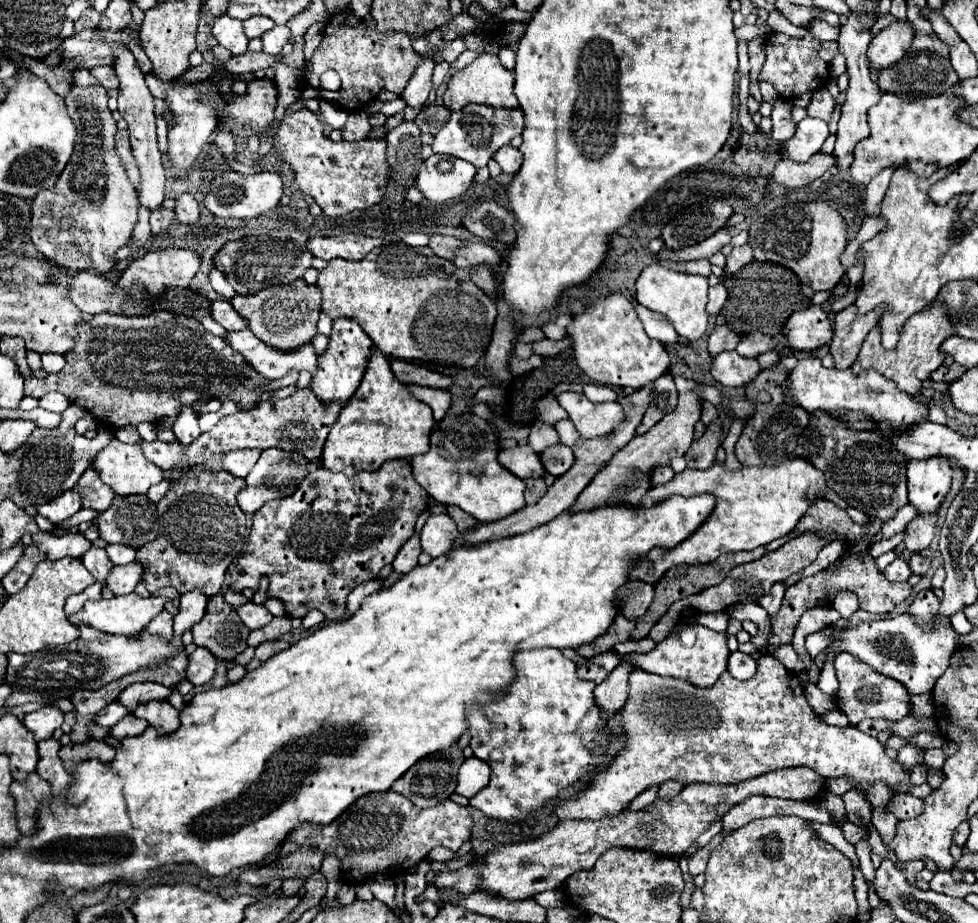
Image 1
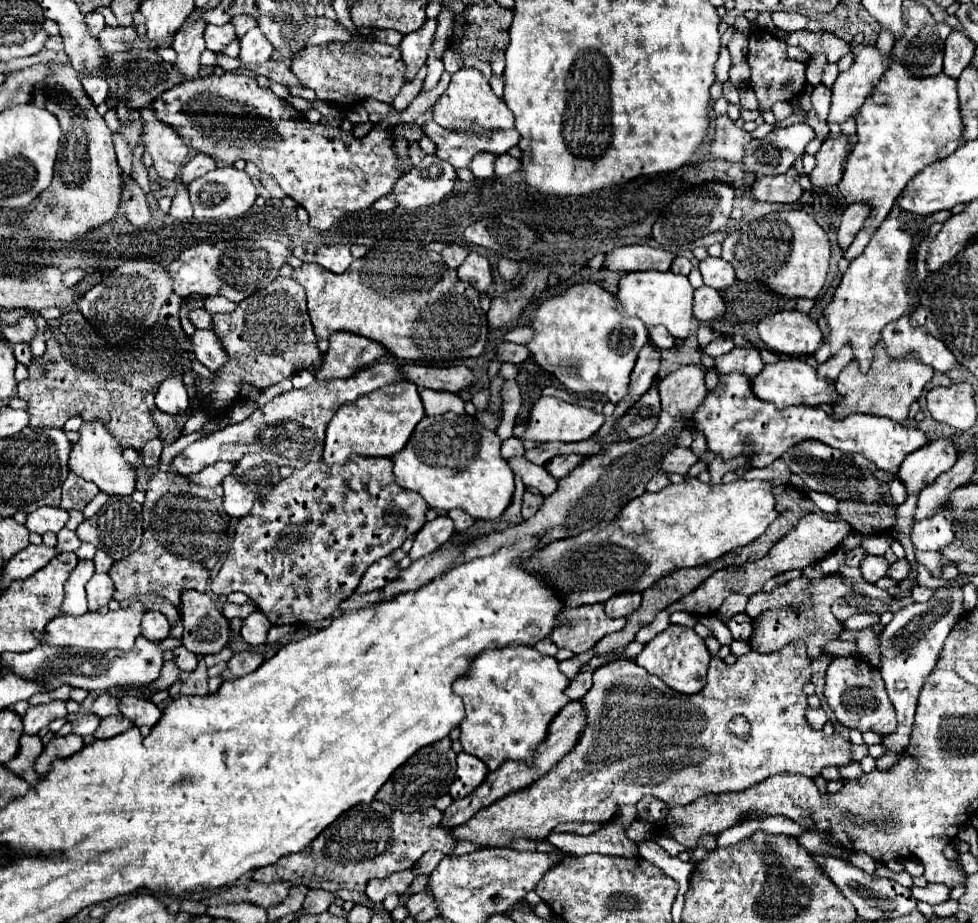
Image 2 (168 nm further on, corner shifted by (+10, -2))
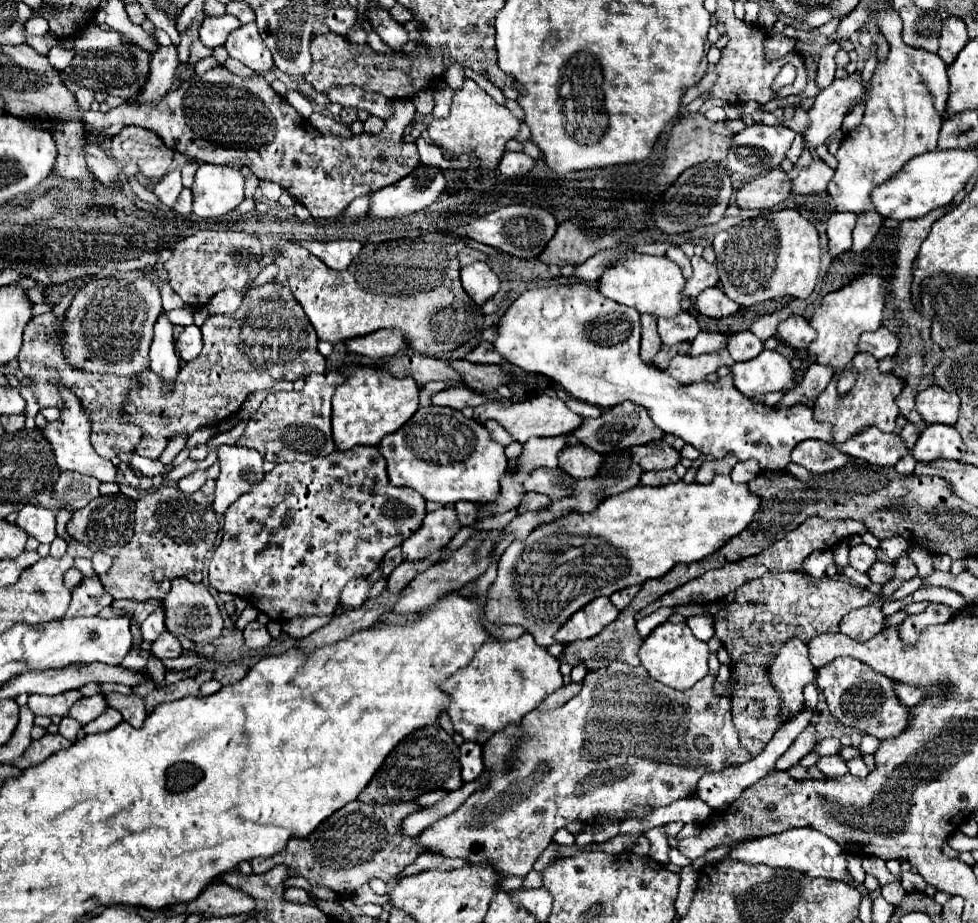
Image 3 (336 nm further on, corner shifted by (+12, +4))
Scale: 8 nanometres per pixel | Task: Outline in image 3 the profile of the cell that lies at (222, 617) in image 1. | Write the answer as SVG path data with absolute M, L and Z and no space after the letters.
M175 578L171 582L169 594L163 598L163 610L165 610L165 626L171 634L183 634L195 644L215 642L221 636L223 618L215 598L209 594L209 588L203 582L193 584L187 578Z

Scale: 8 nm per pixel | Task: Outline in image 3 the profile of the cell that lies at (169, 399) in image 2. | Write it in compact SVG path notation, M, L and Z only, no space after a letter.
M161 312L159 322L153 328L153 344L151 344L151 370L157 372L169 388L169 382L179 372L179 358L175 352L175 338L173 338L173 324L167 318L167 312Z

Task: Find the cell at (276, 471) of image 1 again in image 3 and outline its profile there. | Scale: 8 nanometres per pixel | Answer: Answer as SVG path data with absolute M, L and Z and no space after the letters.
M219 446L221 474L217 478L215 498L211 508L223 514L241 494L263 478L263 456L243 446Z

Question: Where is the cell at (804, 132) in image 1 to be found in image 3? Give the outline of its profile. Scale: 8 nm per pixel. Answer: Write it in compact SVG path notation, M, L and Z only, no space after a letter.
M753 124L749 128L745 128L743 132L735 134L729 146L729 154L725 158L725 166L727 170L741 174L743 178L755 178L755 176L763 176L767 174L767 170L777 168L783 160L785 154L789 150L789 146L793 144L795 132L787 126L765 126L765 124Z

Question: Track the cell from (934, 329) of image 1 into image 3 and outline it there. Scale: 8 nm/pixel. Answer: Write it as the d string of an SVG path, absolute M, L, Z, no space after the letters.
M859 352L853 358L851 368L853 368L853 372L857 372L857 380L855 380L855 386L849 390L849 394L841 400L837 396L837 384L835 384L837 378L833 378L813 406L815 420L829 422L833 426L831 444L835 444L835 446L847 442L851 436L859 434L863 428L869 428L869 426L875 426L881 432L893 432L895 420L899 416L899 408L895 404L895 398L903 390L903 380L897 380L897 376L893 376L893 374L879 372L877 360L873 356L863 354L863 352Z

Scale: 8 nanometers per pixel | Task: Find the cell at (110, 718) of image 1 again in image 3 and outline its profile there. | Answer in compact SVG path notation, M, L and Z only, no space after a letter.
M63 718L61 720L61 724L59 724L59 734L63 736L63 738L67 738L67 740L71 740L71 742L75 742L75 736L77 736L77 732L79 732L79 722L77 720L73 720L73 718Z

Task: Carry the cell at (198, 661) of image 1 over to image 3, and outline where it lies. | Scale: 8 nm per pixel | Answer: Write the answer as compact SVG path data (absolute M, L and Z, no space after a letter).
M167 630L151 644L151 654L157 658L179 658L183 654L181 642Z

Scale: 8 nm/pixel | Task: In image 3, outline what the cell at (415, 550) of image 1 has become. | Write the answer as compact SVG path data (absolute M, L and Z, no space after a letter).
M365 576L353 578L353 580L343 588L343 592L339 594L339 606L343 608L343 612L361 608L361 604L367 600L369 590L371 590L371 584L369 584L369 580L367 580Z

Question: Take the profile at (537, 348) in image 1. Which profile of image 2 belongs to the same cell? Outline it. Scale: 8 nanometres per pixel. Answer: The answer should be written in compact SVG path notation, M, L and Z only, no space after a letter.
M503 342L503 344L499 346L499 350L497 350L497 356L499 356L499 358L503 358L505 362L521 364L521 362L525 362L525 360L531 356L531 352L529 352L529 348L527 348L525 344Z

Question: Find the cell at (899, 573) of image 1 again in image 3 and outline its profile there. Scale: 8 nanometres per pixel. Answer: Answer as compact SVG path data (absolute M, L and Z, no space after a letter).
M859 544L859 546L855 546L855 548L849 550L849 564L855 570L867 572L873 562L875 562L875 550L869 548L867 544Z

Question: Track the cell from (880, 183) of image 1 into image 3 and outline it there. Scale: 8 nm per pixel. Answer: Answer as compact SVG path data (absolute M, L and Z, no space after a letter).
M835 212L827 220L827 240L829 240L829 254L835 258L841 252L847 252L853 244L851 232L855 228L857 216L851 212Z

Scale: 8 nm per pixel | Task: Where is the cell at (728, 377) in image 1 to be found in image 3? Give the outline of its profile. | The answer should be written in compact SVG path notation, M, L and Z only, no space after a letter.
M745 330L745 332L737 332L729 336L727 350L735 362L747 362L761 354L763 342L751 330Z

